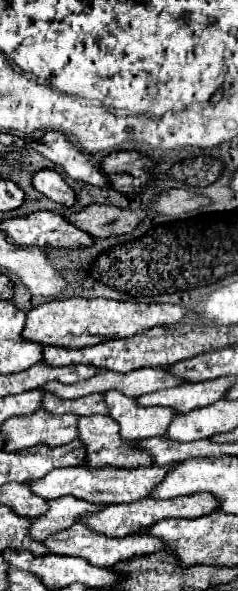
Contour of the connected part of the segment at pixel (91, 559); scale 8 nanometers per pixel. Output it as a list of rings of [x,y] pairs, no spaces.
[[[75,522],[75,526],[71,526],[71,530],[51,534],[51,538],[45,540],[45,546],[53,554],[79,556],[79,558],[87,560],[91,566],[101,566],[101,568],[109,568],[115,562],[121,562],[123,558],[133,558],[135,554],[151,554],[151,552],[165,548],[159,538],[149,538],[147,534],[139,534],[139,536],[131,536],[131,538],[107,538],[103,534],[91,532],[87,526],[83,526],[79,522]]]

